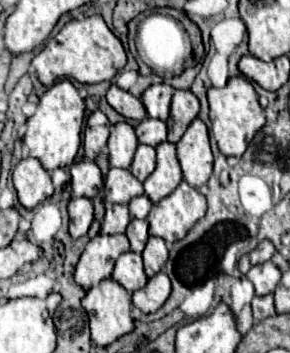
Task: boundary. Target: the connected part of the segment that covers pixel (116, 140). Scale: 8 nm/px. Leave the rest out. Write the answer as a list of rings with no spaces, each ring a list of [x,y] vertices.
[[[120,122],[110,128],[110,138],[108,138],[110,166],[130,168],[136,148],[138,148],[138,138],[128,122]]]

